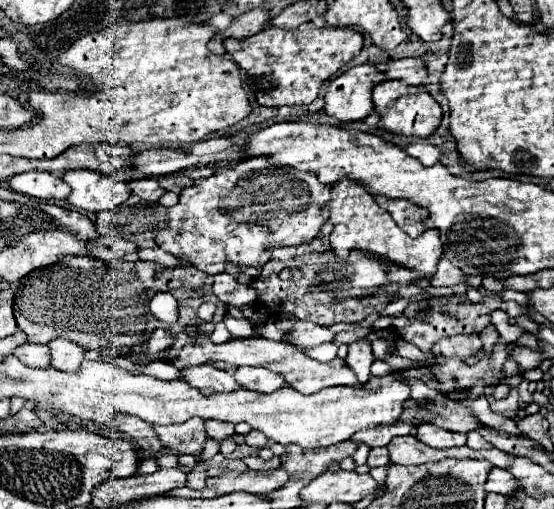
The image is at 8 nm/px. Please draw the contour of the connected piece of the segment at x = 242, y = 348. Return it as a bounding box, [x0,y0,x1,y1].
[194,338,356,394]

